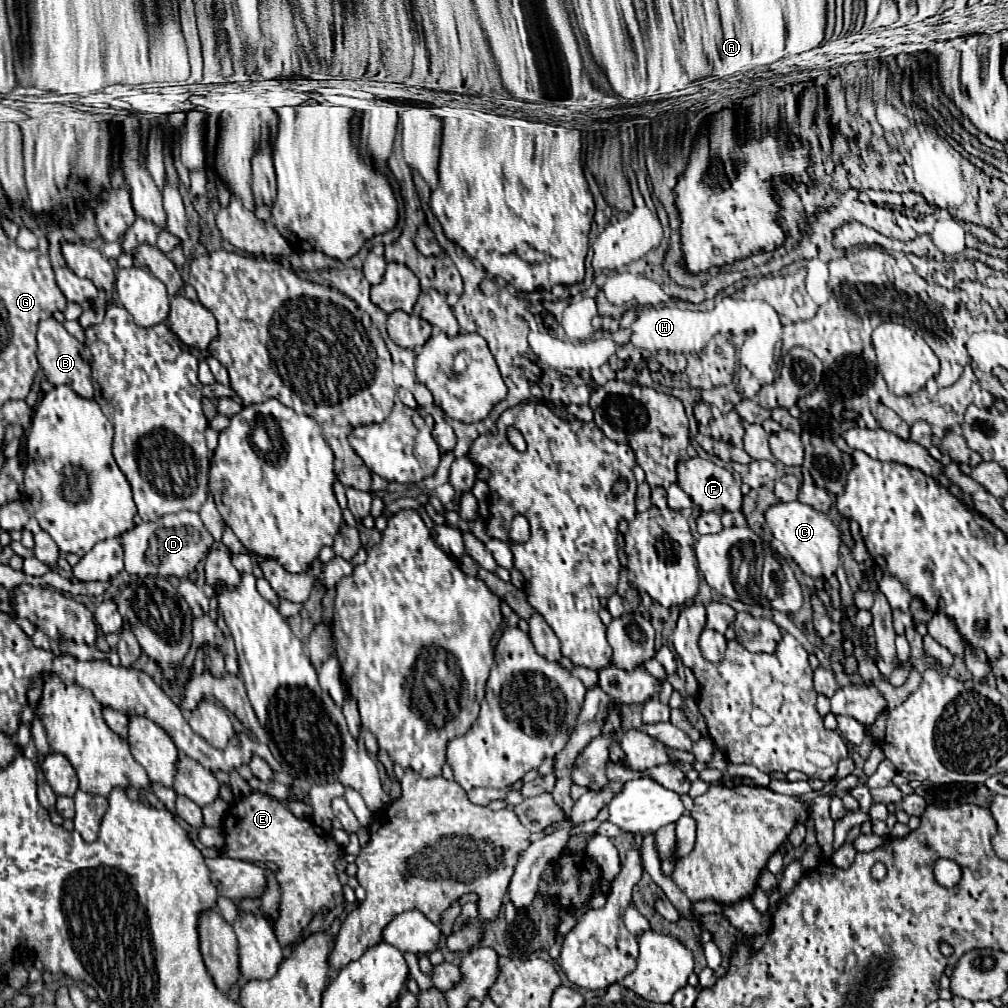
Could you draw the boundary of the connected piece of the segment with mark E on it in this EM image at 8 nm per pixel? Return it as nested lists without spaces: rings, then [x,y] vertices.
[[[252,793],[236,801],[224,819],[226,847],[224,855],[246,861],[270,861],[278,867],[276,881],[282,889],[280,917],[274,923],[276,937],[282,947],[298,941],[308,923],[322,911],[330,911],[344,903],[342,883],[338,881],[334,861],[344,849],[334,843],[330,833],[312,827],[310,821],[294,817],[280,801],[260,793]]]

